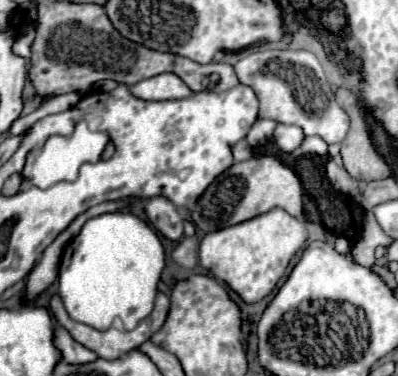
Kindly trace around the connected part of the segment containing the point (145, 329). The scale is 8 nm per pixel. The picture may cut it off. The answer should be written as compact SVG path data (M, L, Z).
M53 294L51 296L51 300L49 300L49 310L51 310L51 314L55 316L55 320L59 322L59 326L63 326L79 344L83 344L85 348L89 348L89 350L93 350L99 358L105 358L105 360L115 360L115 358L119 358L123 352L129 352L129 350L135 350L135 348L139 348L139 344L143 344L143 342L147 342L149 338L151 338L151 334L153 332L157 332L161 326L163 326L163 322L165 322L165 318L167 318L167 312L169 312L169 298L165 296L165 294L157 294L157 300L155 300L155 308L153 308L153 312L151 312L151 316L149 318L145 318L145 320L141 320L139 322L139 326L135 328L135 330L131 330L131 332L121 332L121 330L115 330L115 328L109 328L109 330L95 330L95 328L91 328L91 326L87 326L87 324L81 324L81 322L75 322L75 320L71 320L71 316L67 314L67 310L63 308L63 302L61 302L61 298L57 296L57 294Z

